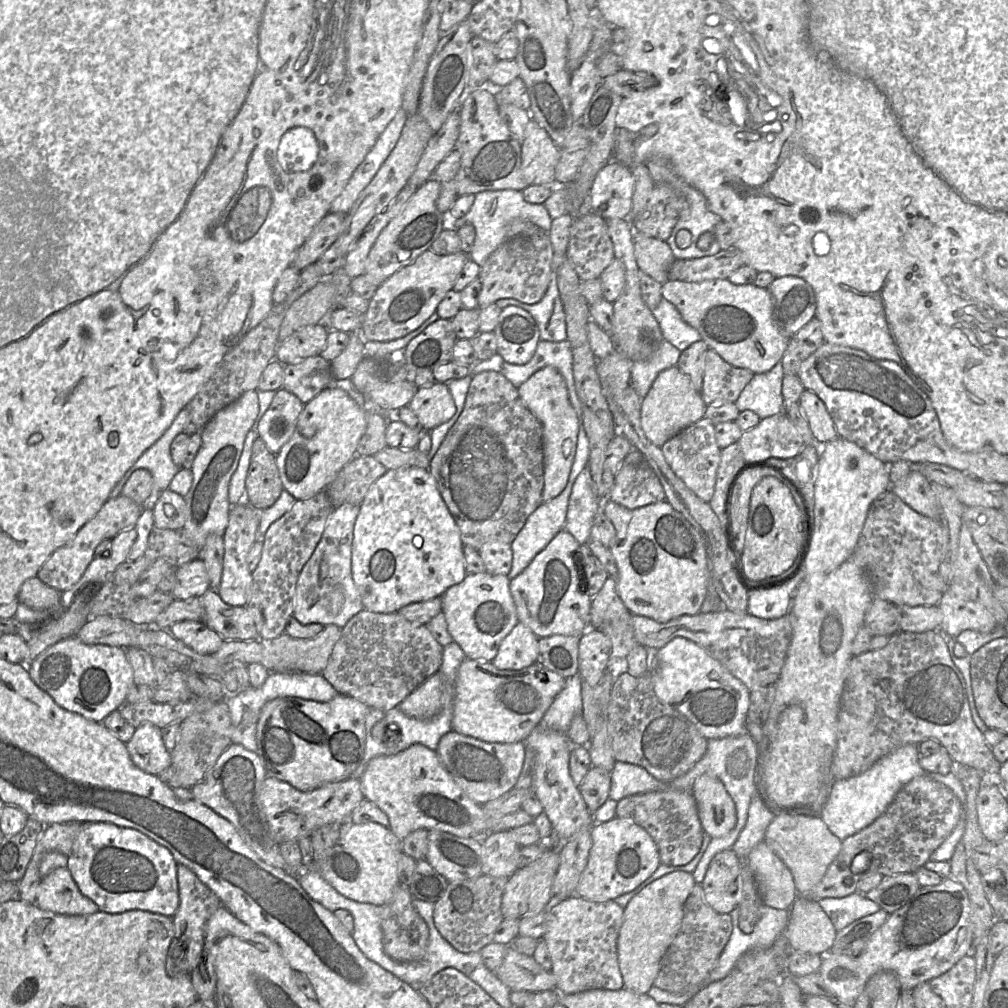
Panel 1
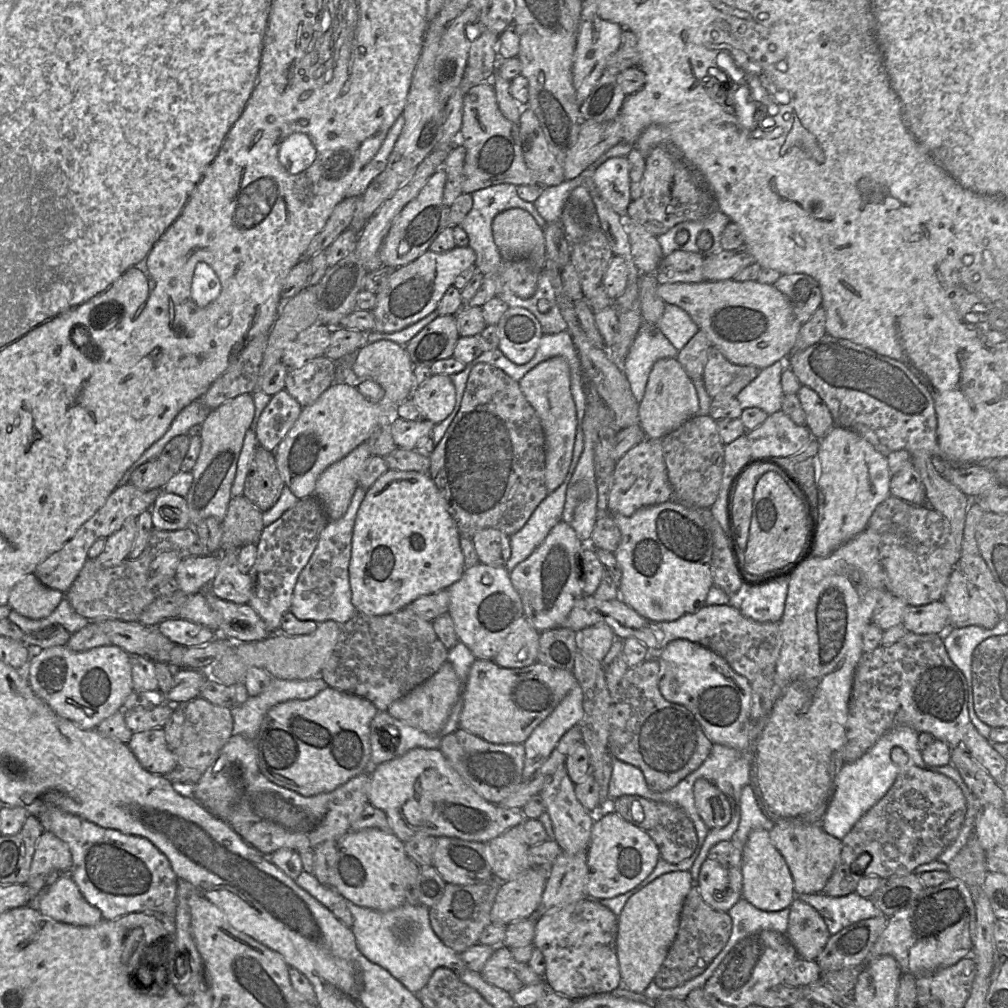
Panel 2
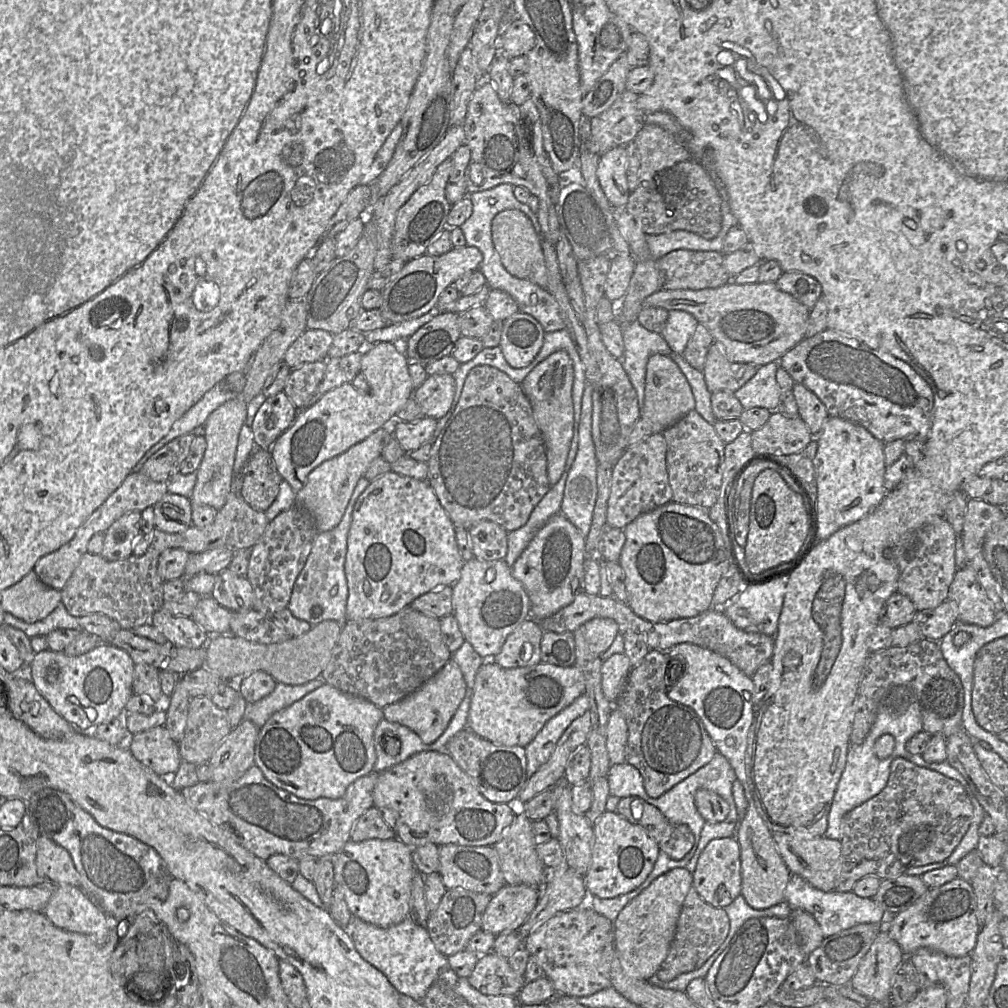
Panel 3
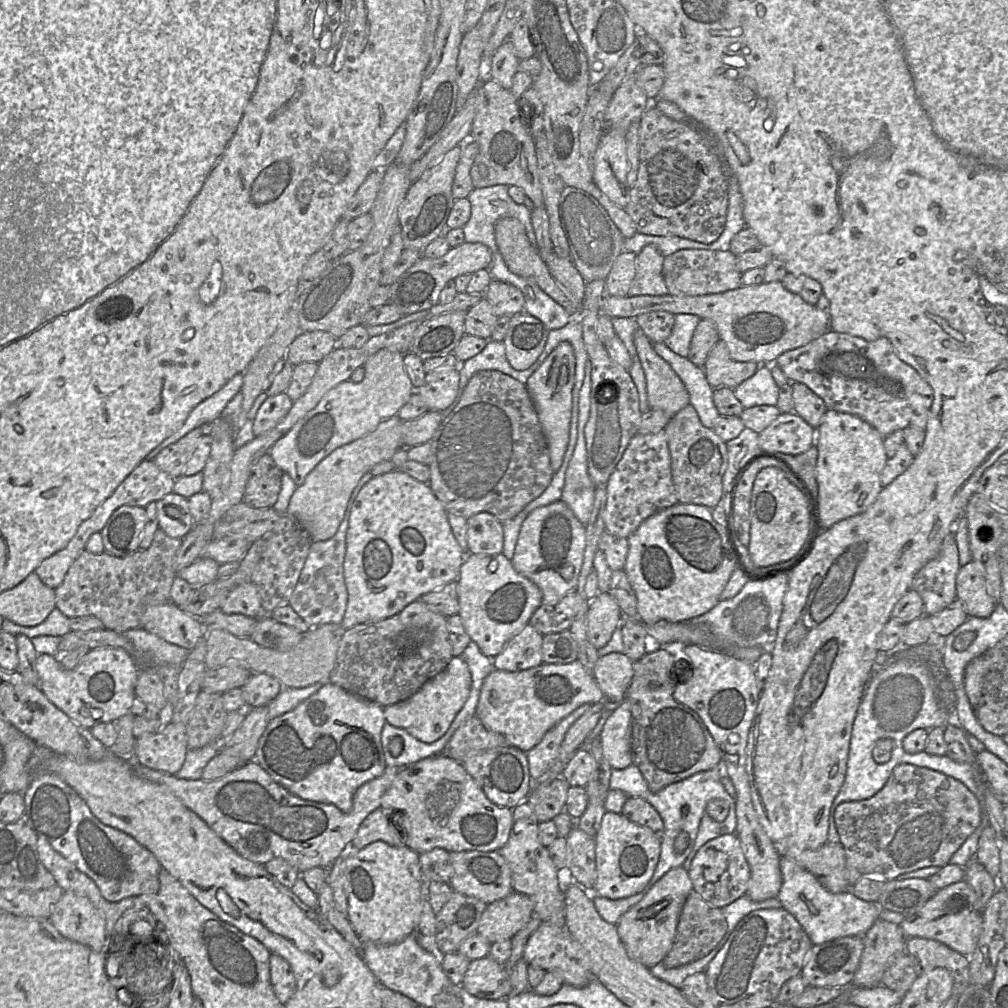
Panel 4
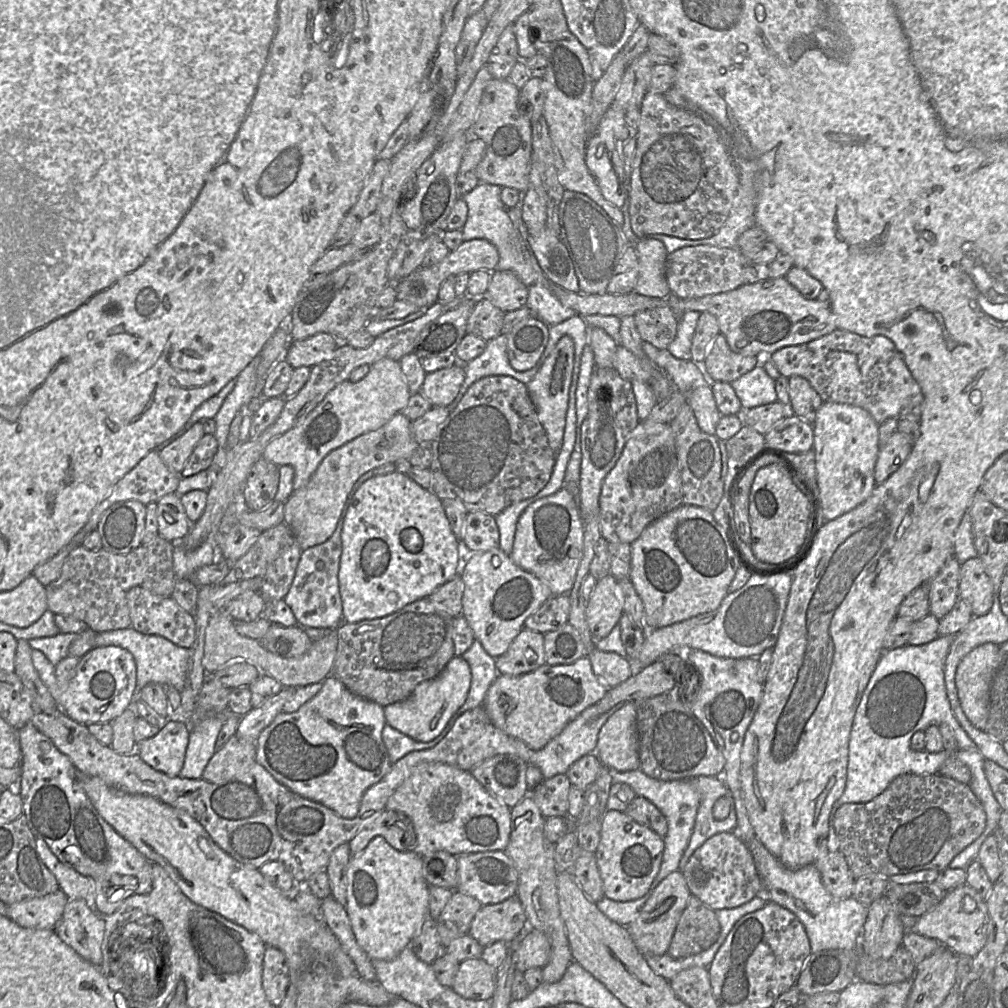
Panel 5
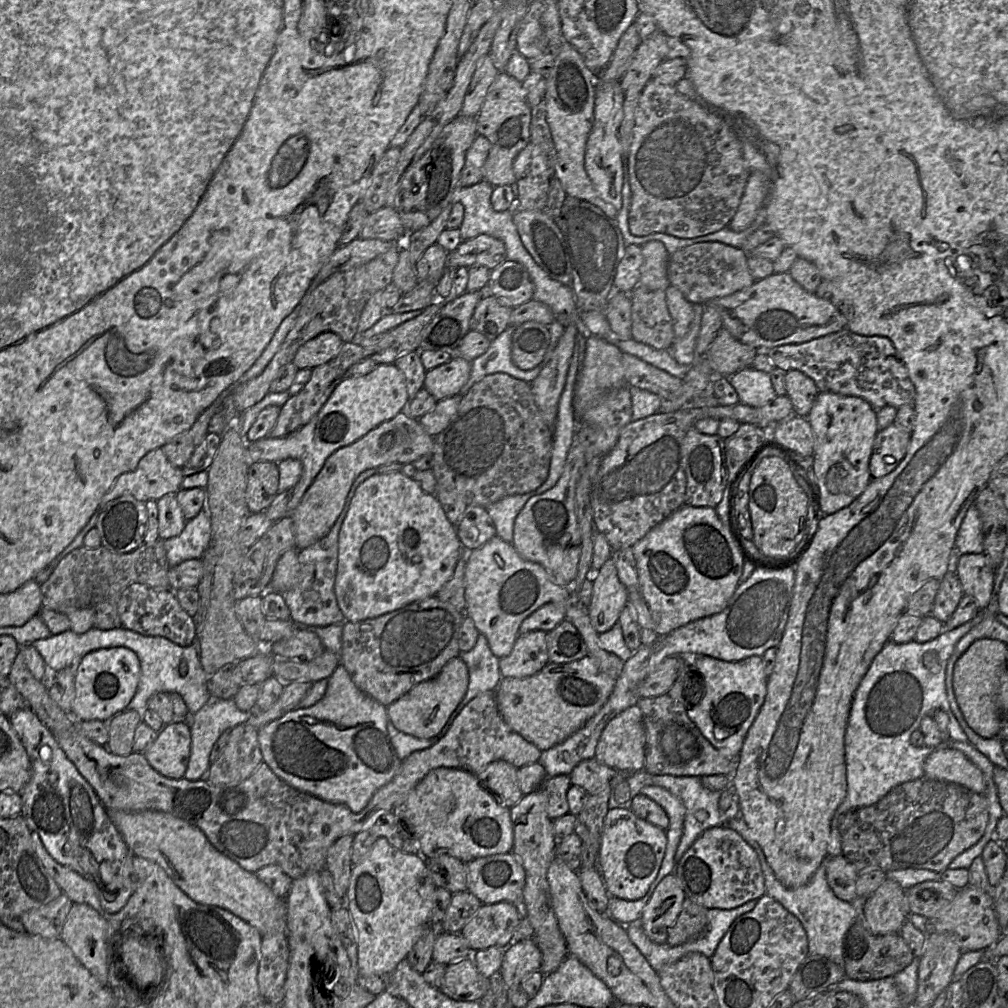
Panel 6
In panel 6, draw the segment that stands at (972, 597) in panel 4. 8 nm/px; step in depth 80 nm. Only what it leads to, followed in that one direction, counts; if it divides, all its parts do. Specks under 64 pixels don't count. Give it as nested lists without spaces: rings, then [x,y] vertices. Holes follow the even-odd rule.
[[[984,553],[961,554],[954,559],[952,571],[960,581],[964,595],[974,597],[980,611],[991,603],[995,570]]]

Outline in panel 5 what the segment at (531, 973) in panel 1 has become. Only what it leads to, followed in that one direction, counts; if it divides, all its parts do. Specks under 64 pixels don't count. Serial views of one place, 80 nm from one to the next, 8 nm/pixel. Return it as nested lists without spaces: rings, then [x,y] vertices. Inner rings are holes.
[[[481,958],[459,962],[451,988],[465,999],[488,1000],[493,996],[496,970]]]

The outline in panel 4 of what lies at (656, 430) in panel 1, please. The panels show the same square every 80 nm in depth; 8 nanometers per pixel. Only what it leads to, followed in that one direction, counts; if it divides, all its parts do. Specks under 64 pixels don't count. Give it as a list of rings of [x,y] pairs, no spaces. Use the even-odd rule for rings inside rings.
[[[638,330],[634,335],[637,355],[646,378],[648,404],[669,416],[690,404],[689,393],[668,362],[652,347],[652,342]]]

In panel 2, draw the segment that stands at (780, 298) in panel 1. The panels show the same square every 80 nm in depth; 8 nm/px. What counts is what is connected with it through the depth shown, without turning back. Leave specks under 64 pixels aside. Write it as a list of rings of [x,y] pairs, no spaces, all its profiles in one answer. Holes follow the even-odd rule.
[[[781,274],[773,285],[788,297],[801,324],[810,319],[822,304],[819,283],[808,274]]]

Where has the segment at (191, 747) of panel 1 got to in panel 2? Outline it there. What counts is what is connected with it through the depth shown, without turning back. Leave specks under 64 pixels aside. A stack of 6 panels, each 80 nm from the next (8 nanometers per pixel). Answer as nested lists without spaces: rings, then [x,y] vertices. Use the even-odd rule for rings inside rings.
[[[198,696],[184,706],[184,723],[181,741],[174,750],[177,765],[205,772],[221,748],[233,734],[233,717],[229,706],[213,704]]]

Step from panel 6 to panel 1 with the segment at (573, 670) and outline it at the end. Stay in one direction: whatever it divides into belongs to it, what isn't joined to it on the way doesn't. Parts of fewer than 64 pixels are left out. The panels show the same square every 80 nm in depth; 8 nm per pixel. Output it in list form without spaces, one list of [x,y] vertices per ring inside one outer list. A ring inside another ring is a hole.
[[[465,658],[458,669],[453,699],[452,731],[488,743],[525,743],[538,727],[566,680],[538,662],[521,670],[500,670],[493,663]]]

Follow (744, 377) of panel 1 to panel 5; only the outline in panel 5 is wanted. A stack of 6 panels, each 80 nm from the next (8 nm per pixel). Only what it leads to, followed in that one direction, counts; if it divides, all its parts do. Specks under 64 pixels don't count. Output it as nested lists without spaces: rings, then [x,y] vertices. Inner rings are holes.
[[[719,333],[710,344],[704,362],[701,364],[711,382],[736,380],[757,365],[757,357],[734,352],[725,336]]]

